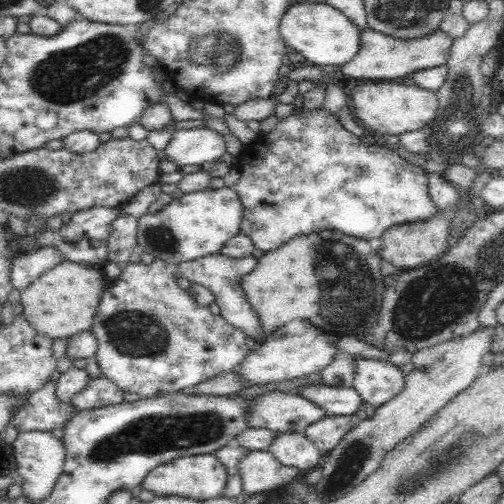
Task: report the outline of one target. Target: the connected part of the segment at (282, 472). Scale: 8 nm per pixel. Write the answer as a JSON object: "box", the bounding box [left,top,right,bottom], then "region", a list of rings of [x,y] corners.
{"box":[237,450,299,496],"region":[[[269,450],[248,451],[237,467],[247,496],[279,489],[296,480],[299,471],[278,462]]]}

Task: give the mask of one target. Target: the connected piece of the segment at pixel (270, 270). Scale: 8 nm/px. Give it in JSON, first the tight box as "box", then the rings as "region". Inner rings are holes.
{"box":[241,230,385,339],"region":[[[320,230],[291,238],[282,247],[266,251],[258,258],[254,270],[241,278],[241,287],[266,335],[270,335],[278,326],[286,326],[288,322],[301,319],[329,334],[340,337],[352,334],[361,339],[378,322],[378,310],[382,306],[385,288],[382,284],[384,276],[380,272],[380,258],[367,240],[340,231]]]}

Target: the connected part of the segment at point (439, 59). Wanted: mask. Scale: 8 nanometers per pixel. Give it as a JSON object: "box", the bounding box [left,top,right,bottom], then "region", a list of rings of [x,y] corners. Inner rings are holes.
{"box":[338,28,453,80],"region":[[[370,28],[361,29],[361,43],[358,52],[340,65],[338,76],[366,78],[366,80],[394,80],[404,74],[413,74],[428,67],[446,65],[453,38],[440,28],[422,38],[400,39],[388,36]]]}

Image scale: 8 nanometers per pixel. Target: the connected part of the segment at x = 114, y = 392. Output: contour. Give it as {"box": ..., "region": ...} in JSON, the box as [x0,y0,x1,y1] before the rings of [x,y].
{"box":[71,376,124,410],"region":[[[104,376],[90,379],[84,390],[78,392],[71,403],[79,410],[112,406],[124,401],[124,392],[115,382]]]}

